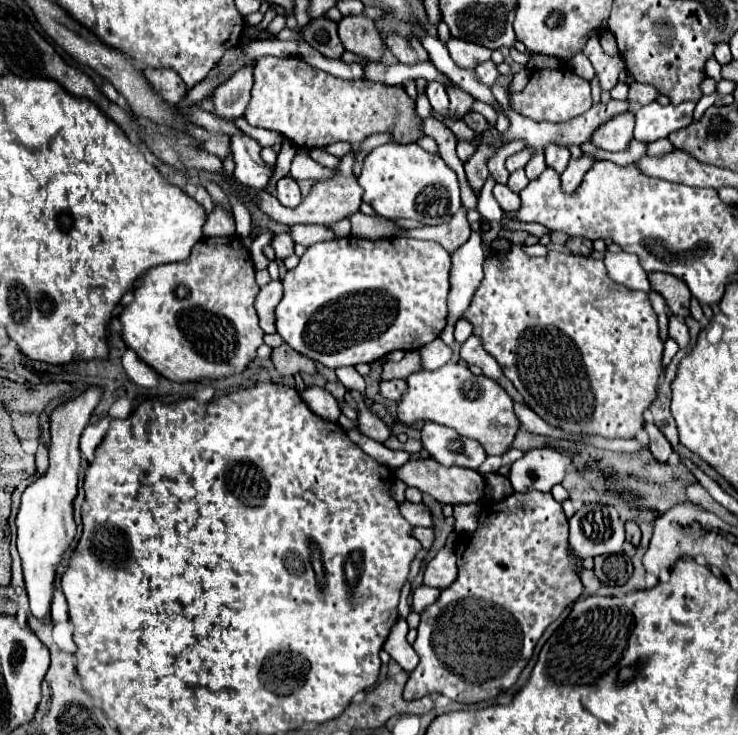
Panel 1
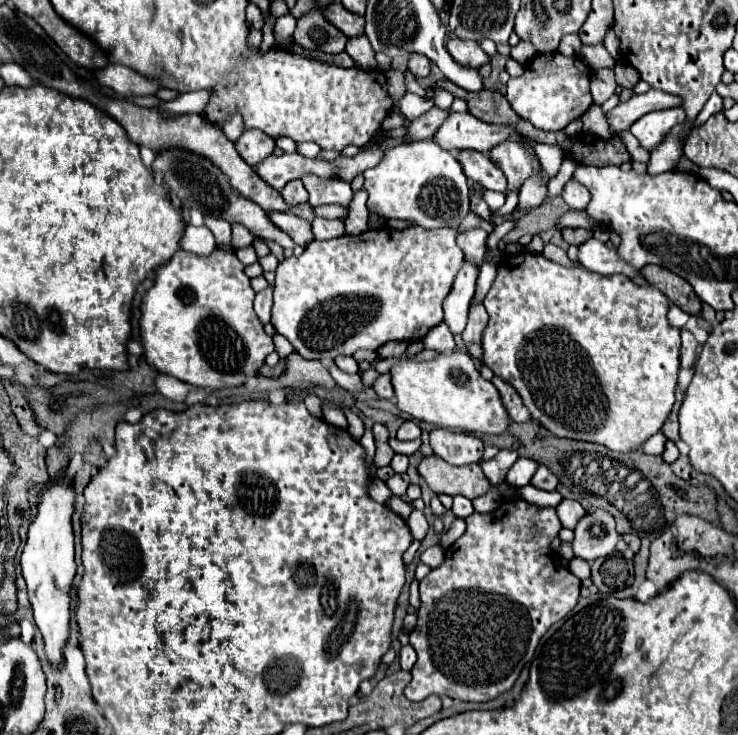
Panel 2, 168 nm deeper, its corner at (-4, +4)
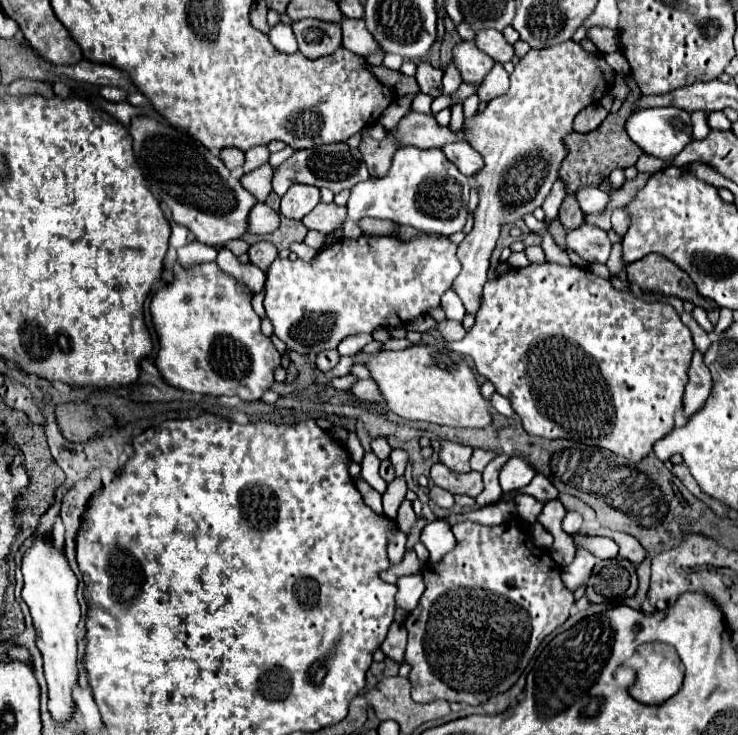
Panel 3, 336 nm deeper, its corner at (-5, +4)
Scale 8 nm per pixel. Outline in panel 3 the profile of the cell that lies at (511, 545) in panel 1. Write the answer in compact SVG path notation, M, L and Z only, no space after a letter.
M521 519L493 527L463 521L453 527L453 533L457 547L437 565L425 565L421 571L425 593L417 609L403 621L403 627L409 631L405 661L411 665L411 697L417 703L445 699L479 705L515 685L539 643L567 621L575 597L563 585L561 567L547 549L533 545L527 525Z

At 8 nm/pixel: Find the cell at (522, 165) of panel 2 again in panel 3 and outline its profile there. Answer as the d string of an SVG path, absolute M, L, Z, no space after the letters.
M565 41L561 45L555 45L551 49L541 49L541 51L531 49L515 65L515 71L509 77L511 79L509 91L505 95L493 99L481 115L475 115L473 119L467 119L463 123L465 139L485 159L483 171L475 179L471 179L471 183L479 189L479 207L475 209L473 231L463 239L463 243L457 249L457 257L463 265L463 269L461 269L459 277L453 281L453 289L461 297L469 315L475 315L479 311L479 301L483 297L483 285L487 281L489 257L495 249L495 241L499 237L501 225L515 223L525 213L533 213L537 207L543 205L553 183L559 179L559 165L567 153L567 149L563 145L563 137L573 131L571 125L573 125L575 115L581 109L585 109L587 105L599 101L603 95L609 93L609 83L601 71L601 65L603 65L601 57L585 53L581 49L581 45L577 45L573 41Z

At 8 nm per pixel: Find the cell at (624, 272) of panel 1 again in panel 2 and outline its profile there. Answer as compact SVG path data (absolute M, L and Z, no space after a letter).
M588 239L582 245L578 245L578 261L600 275L614 275L614 273L622 273L626 277L636 275L636 269L630 269L618 255L616 249L610 249L608 245L604 245L598 239Z

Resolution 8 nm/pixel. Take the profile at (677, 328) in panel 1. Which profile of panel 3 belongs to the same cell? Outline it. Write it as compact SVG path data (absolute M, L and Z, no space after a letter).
M699 349L693 351L693 359L687 375L689 375L689 383L685 387L683 407L685 407L685 417L691 417L697 409L703 407L703 403L711 393L711 375L707 365L703 363L703 353Z

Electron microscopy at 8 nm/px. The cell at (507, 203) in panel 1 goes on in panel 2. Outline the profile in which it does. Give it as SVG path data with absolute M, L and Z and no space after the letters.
M466 149L458 153L458 161L466 177L470 177L474 183L480 183L482 187L492 189L492 191L506 191L504 173L484 153Z

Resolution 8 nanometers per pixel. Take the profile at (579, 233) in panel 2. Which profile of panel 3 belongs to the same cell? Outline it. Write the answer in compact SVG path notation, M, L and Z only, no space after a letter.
M625 99L623 101L623 107L617 111L617 113L609 113L607 115L607 119L595 129L595 131L591 131L591 133L569 133L563 141L565 141L565 145L567 145L567 157L563 159L563 165L561 165L561 169L559 169L559 175L561 175L561 179L567 183L567 191L569 191L569 195L567 195L567 199L563 201L563 205L561 205L561 209L559 209L559 221L561 221L561 225L565 227L565 231L571 231L571 229L577 229L579 225L583 225L583 211L579 209L579 205L577 205L577 201L575 201L575 191L579 189L579 187L583 187L583 185L591 185L591 187L597 187L599 185L599 181L603 179L603 177L607 177L613 169L617 169L617 167L621 167L621 169L625 169L625 167L631 167L631 165L635 165L637 163L637 159L639 159L639 155L643 153L629 137L627 137L627 131L625 131L625 121L627 121L627 117L633 113L633 107L635 105L635 101L631 101L631 99Z

